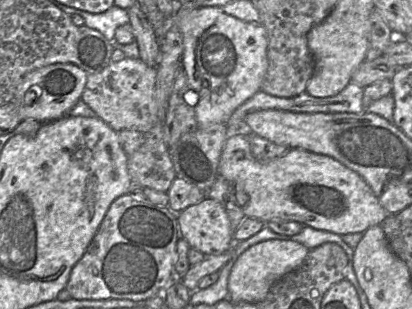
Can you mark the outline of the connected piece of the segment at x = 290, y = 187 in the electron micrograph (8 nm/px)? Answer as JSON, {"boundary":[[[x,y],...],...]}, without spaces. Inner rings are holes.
{"boundary":[[[247,130],[229,134],[218,175],[245,193],[245,218],[261,220],[265,225],[273,219],[281,219],[345,235],[364,233],[368,228],[380,225],[388,215],[366,181],[336,159],[293,148],[280,157],[258,161],[252,155]]]}

